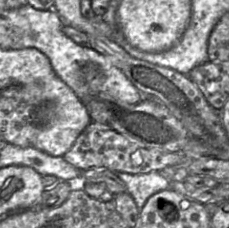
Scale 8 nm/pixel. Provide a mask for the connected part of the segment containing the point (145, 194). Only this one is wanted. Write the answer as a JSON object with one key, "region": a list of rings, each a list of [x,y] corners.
{"region":[[[151,171],[144,174],[114,173],[116,173],[126,185],[127,192],[133,197],[139,212],[149,197],[159,191],[168,189],[171,184],[171,180],[164,177],[158,171]]]}

